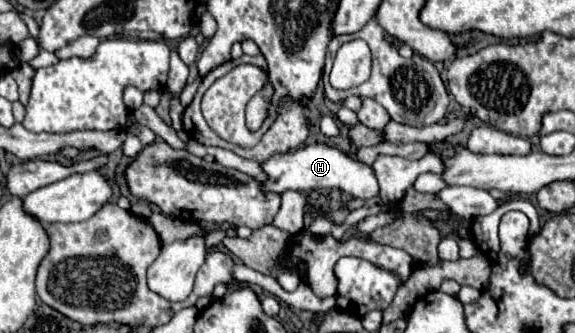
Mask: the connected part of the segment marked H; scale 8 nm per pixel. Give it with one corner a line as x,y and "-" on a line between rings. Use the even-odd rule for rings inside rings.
309,144
303,148
297,148
293,152
285,152
285,154
273,154
269,160
261,162
261,170
267,176
265,182
261,182
261,192
263,194
283,194
287,190
295,190
295,192
309,192
309,190
321,190
321,188
341,188
343,192
361,198
361,200
369,200
373,196
379,194
379,184
375,178
373,168
361,164
359,160
355,160
353,156
325,146
325,144

